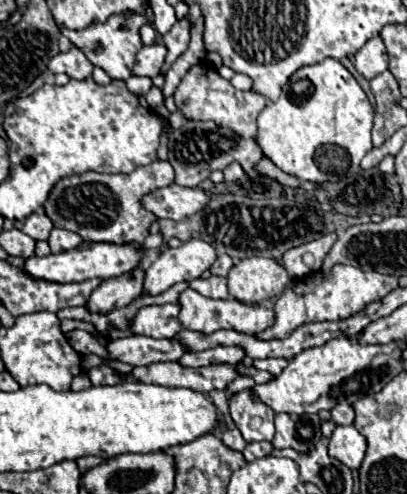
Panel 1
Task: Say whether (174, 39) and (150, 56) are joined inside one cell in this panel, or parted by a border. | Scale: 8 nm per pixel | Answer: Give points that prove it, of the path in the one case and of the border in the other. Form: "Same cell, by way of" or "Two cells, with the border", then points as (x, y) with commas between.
Two cells, with the border (159, 40), (163, 42), (167, 49), (167, 55), (164, 59), (163, 67), (160, 69), (161, 73)

